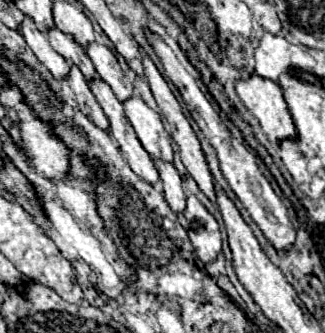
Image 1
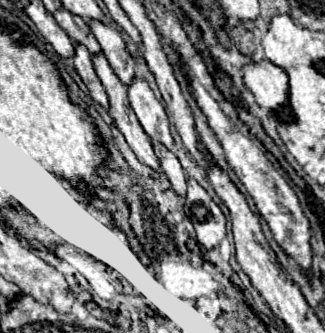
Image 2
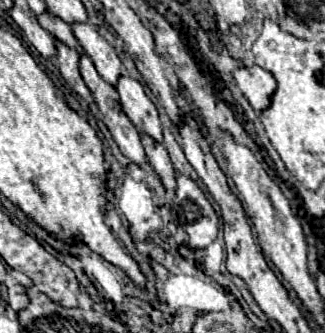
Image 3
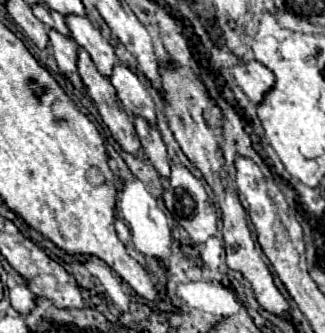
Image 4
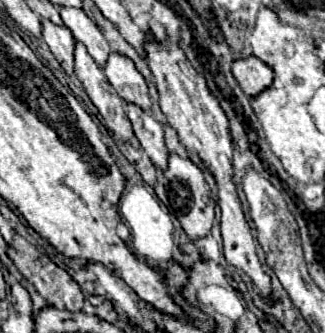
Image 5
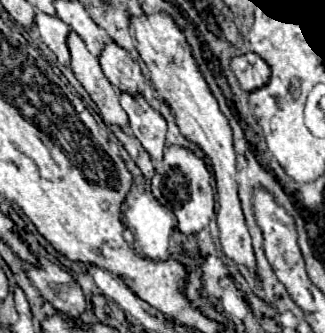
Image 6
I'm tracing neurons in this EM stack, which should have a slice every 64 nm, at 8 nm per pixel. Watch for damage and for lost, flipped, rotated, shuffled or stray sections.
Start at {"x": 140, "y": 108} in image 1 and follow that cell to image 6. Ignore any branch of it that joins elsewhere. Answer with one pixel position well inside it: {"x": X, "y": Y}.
{"x": 121, "y": 69}

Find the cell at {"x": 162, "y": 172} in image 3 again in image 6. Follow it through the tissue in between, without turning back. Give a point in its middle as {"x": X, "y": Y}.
{"x": 149, "y": 128}

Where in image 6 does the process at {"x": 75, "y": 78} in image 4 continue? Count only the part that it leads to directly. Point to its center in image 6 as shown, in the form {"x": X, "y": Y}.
{"x": 54, "y": 32}

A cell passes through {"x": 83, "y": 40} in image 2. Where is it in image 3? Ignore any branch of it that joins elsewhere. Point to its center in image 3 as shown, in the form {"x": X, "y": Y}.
{"x": 63, "y": 32}

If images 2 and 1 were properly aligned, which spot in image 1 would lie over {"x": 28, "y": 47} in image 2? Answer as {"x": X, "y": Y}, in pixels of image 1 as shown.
{"x": 17, "y": 59}

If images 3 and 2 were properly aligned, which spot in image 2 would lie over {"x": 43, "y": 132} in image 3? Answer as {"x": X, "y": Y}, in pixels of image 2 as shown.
{"x": 55, "y": 119}

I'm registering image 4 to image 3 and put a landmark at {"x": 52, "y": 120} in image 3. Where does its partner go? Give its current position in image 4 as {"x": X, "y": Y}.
{"x": 52, "y": 120}

